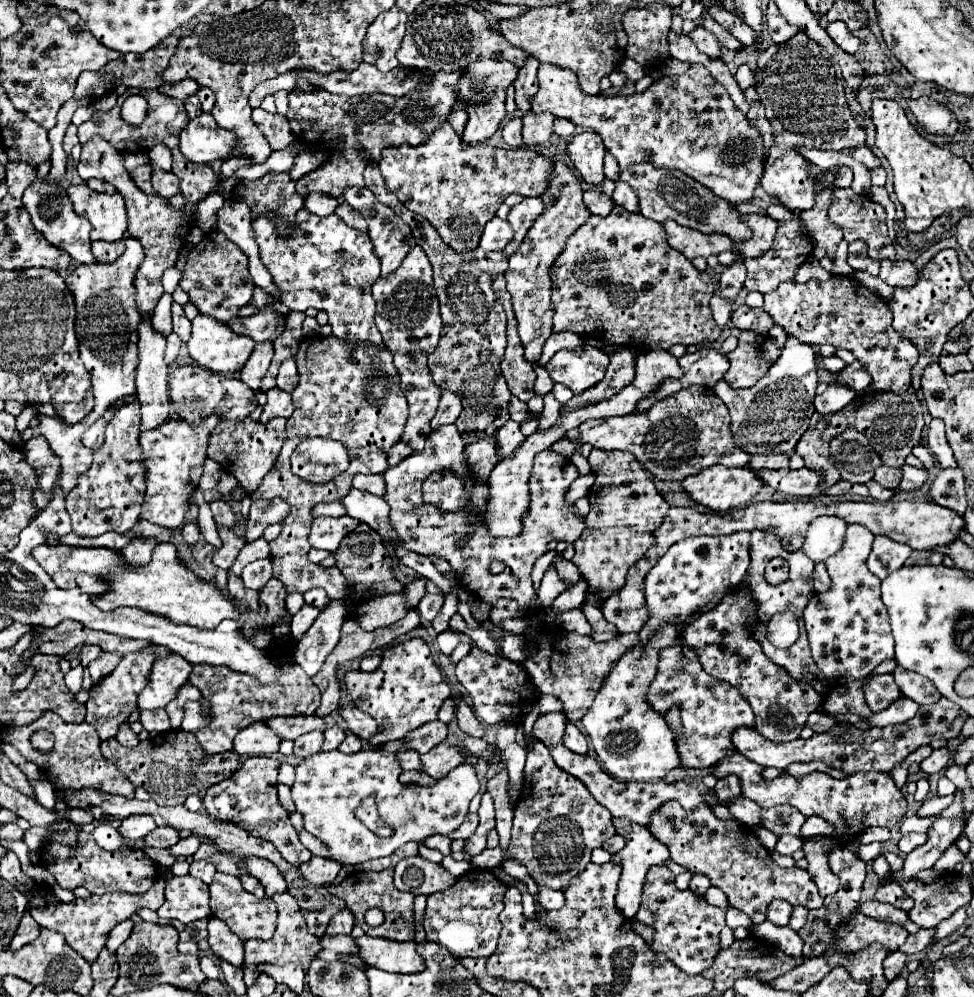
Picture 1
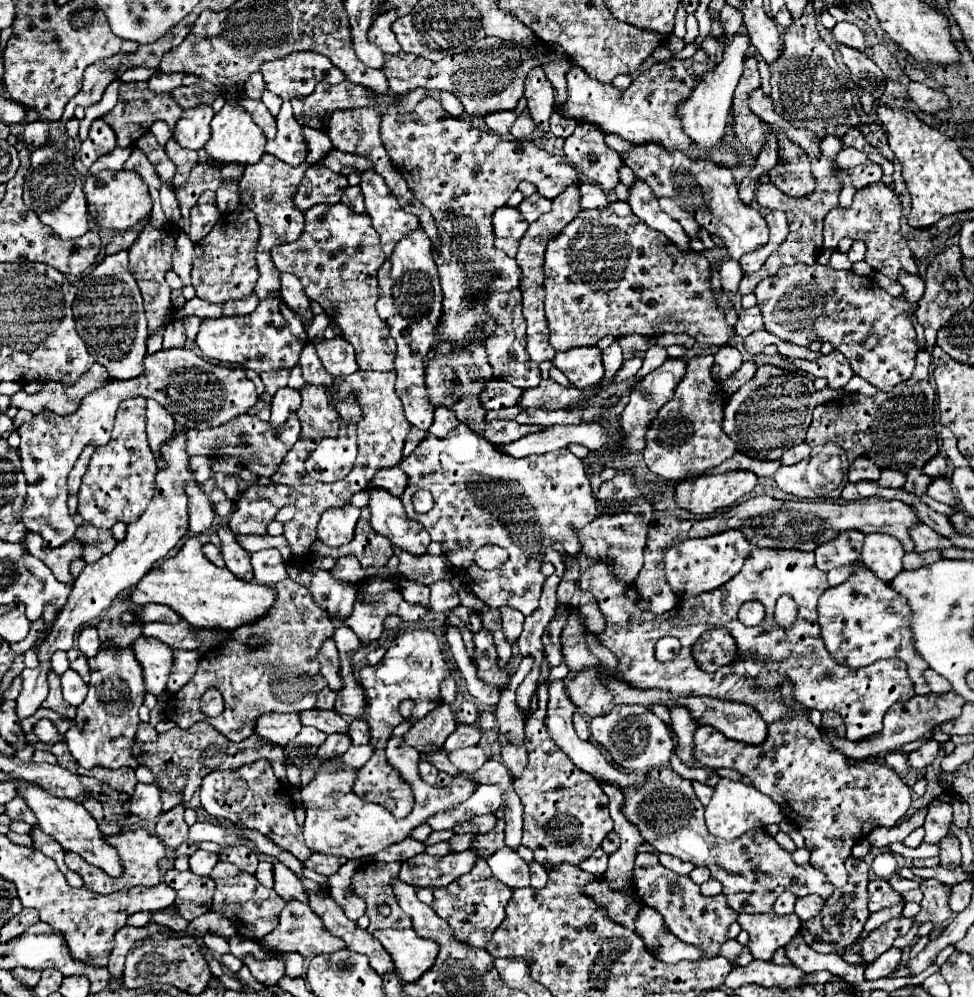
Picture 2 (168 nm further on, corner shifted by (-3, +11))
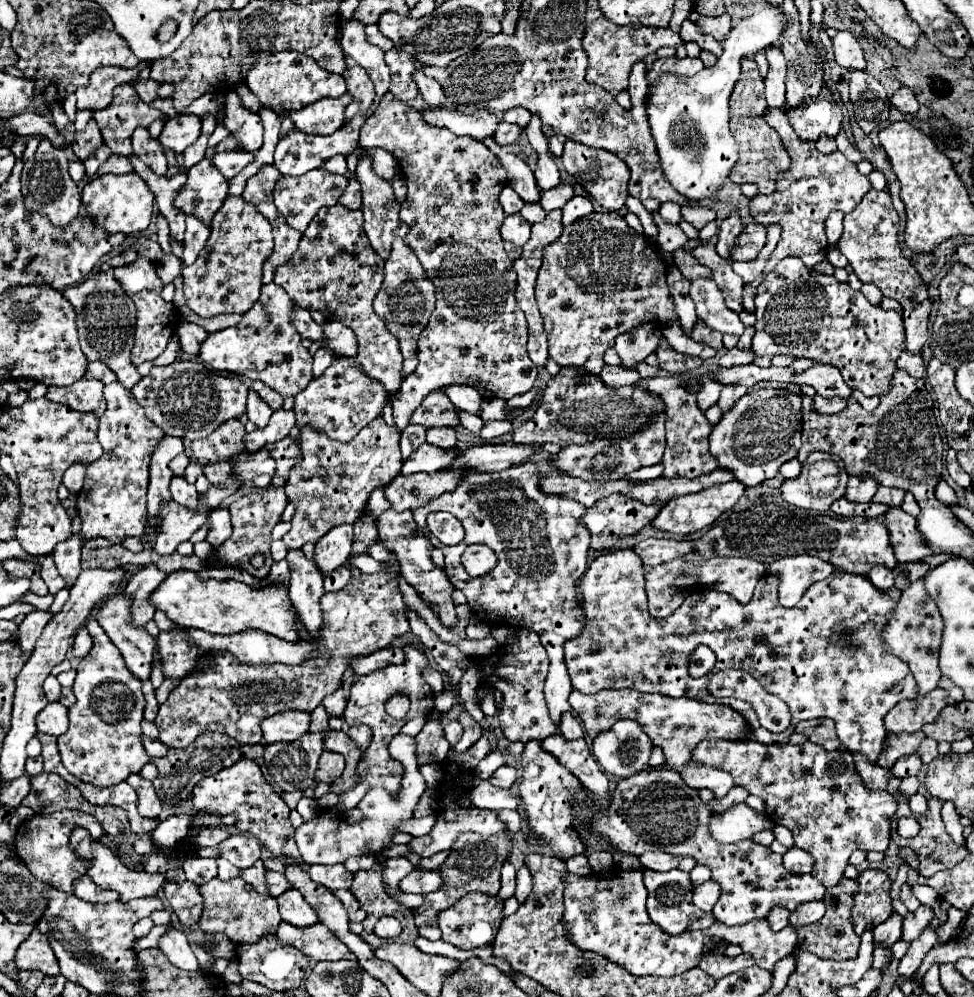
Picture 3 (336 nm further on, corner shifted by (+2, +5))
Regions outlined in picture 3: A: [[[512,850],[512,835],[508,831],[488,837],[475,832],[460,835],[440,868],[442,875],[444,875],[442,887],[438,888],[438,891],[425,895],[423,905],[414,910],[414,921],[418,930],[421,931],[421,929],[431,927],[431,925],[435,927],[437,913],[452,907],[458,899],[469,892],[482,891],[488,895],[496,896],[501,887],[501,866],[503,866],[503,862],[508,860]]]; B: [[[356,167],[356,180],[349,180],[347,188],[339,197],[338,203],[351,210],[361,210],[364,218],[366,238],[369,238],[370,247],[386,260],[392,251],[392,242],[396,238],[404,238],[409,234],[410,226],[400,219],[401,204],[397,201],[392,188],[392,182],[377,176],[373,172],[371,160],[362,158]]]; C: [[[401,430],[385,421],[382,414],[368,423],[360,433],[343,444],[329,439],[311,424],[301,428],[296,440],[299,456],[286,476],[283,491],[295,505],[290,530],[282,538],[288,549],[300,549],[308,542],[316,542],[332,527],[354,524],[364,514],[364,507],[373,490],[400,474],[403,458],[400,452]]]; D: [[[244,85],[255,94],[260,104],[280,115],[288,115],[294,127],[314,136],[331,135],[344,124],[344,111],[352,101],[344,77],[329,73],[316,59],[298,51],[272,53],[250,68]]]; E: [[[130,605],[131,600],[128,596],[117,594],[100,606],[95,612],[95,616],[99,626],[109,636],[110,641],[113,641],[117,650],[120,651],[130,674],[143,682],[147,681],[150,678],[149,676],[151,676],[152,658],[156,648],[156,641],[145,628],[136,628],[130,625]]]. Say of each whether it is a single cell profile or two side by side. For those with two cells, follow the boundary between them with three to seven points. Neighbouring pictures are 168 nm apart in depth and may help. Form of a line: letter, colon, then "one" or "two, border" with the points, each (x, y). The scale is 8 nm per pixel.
A: one
B: two, border (356, 179), (361, 194), (360, 209)
C: one
D: two, border (346, 92), (333, 97), (323, 96), (298, 109), (291, 110), (288, 114)
E: one

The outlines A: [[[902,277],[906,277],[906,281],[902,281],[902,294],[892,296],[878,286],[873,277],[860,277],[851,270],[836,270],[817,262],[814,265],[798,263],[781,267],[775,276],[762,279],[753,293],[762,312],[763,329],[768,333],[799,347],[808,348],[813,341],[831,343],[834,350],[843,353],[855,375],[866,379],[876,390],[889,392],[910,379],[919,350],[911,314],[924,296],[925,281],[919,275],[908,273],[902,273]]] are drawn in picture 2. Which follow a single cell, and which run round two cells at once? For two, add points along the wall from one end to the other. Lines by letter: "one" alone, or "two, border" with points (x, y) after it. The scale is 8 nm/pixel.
A: one

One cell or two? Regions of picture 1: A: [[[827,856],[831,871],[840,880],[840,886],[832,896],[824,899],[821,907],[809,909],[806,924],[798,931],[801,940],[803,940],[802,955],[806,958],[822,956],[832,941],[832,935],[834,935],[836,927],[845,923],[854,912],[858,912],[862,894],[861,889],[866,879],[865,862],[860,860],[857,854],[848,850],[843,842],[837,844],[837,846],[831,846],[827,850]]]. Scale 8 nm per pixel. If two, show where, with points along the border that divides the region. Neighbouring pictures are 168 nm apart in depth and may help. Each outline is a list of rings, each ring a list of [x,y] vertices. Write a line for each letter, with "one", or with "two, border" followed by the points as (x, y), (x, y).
A: one

